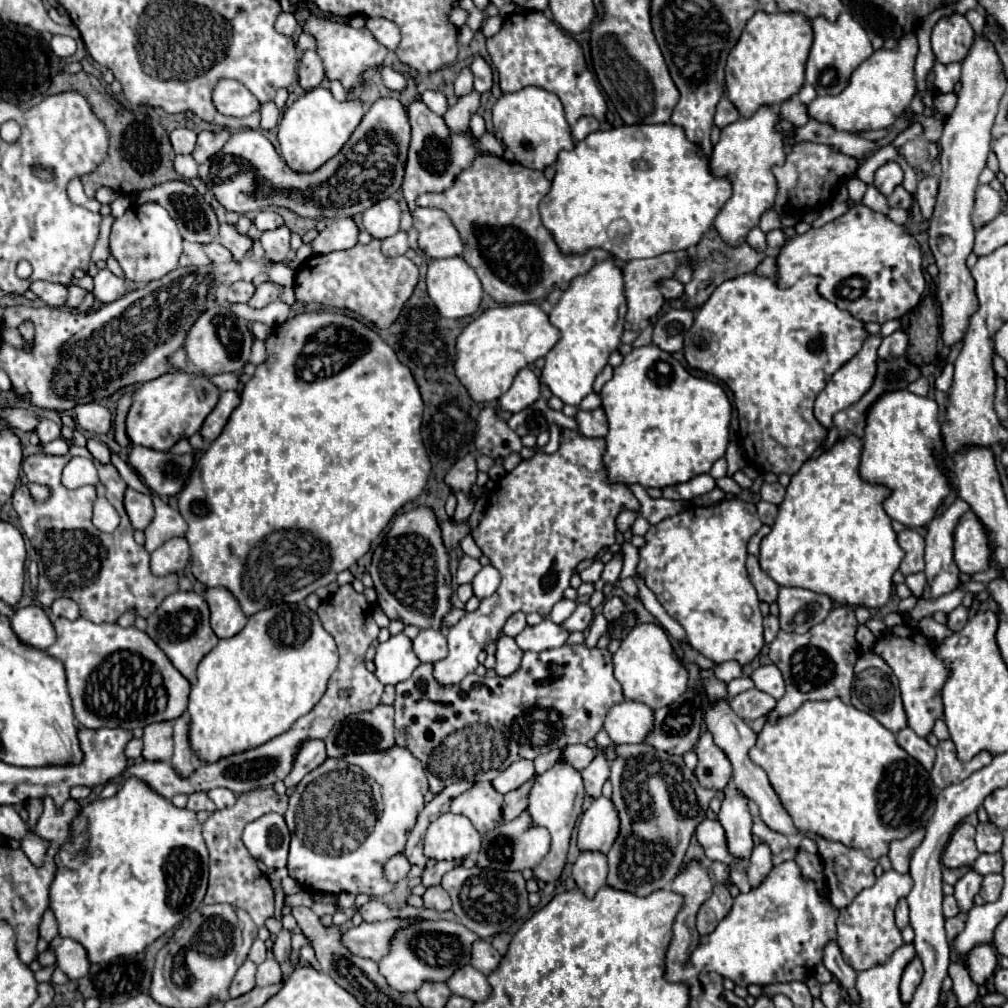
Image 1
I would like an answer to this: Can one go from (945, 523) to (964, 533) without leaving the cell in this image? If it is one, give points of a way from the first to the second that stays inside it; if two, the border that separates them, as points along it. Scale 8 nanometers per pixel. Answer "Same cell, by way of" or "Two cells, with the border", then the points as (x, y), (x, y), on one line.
Two cells, with the border (960, 572), (954, 559), (954, 533), (959, 518), (970, 509)

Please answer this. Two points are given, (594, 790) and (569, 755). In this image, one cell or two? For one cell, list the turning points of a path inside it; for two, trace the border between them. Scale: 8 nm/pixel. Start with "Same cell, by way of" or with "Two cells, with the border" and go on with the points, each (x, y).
Two cells, with the border (581, 771), (584, 770), (593, 761), (593, 758), (598, 754), (597, 749), (589, 748), (588, 745)

